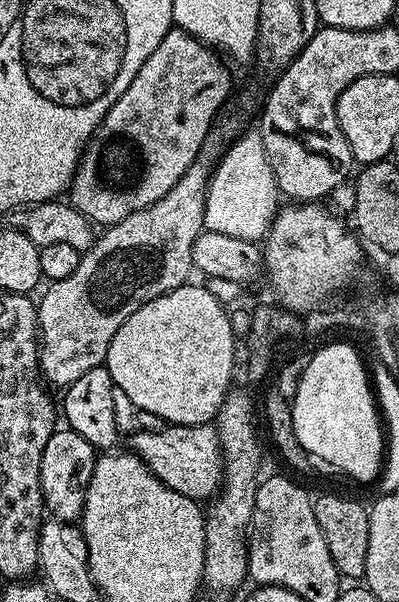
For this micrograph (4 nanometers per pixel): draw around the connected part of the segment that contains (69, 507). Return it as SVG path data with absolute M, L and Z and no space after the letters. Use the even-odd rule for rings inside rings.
M67 426L53 432L50 442L46 442L46 450L42 450L40 467L40 489L44 495L44 507L51 519L79 521L80 515L84 513L86 490L97 459L97 449L90 442L86 442L82 434L73 432Z

